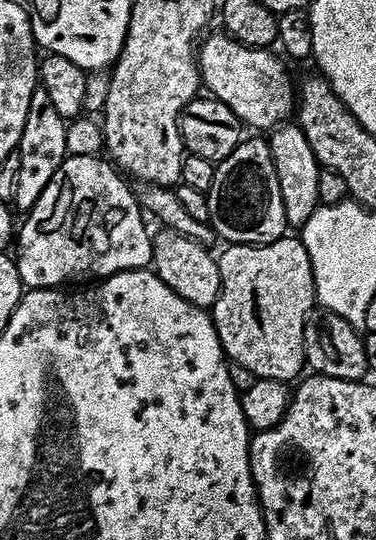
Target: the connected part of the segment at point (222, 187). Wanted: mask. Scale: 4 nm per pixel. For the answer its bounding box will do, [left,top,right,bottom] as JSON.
[209,138,286,244]

